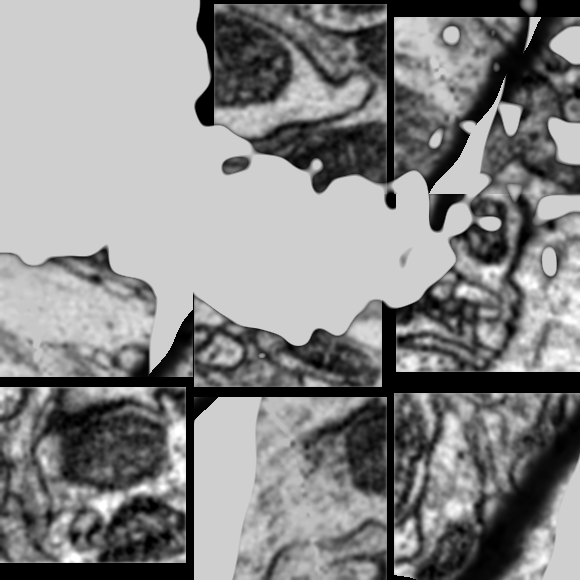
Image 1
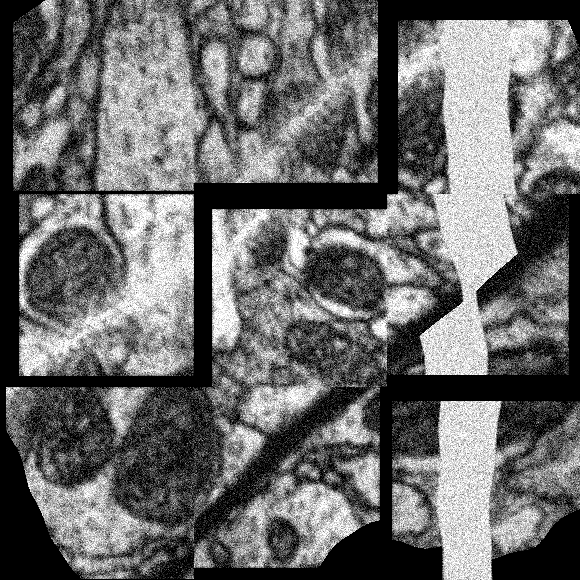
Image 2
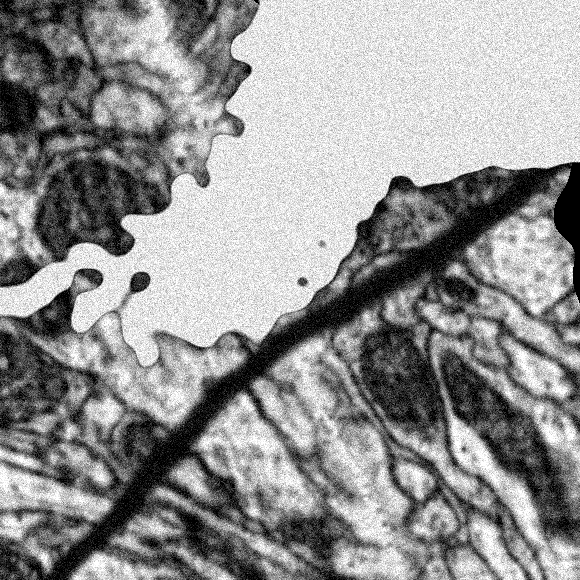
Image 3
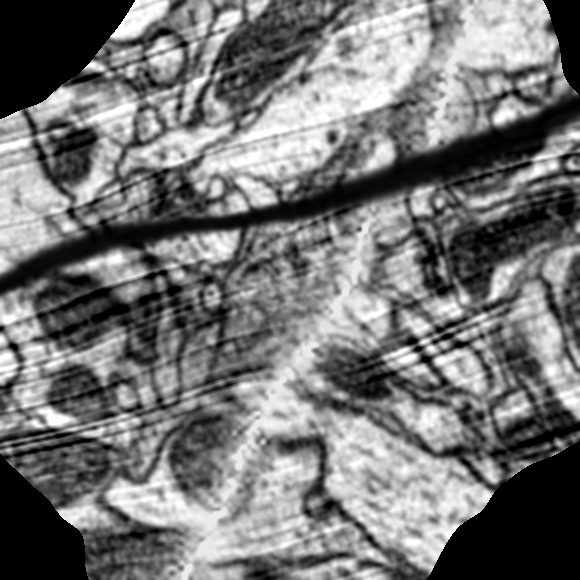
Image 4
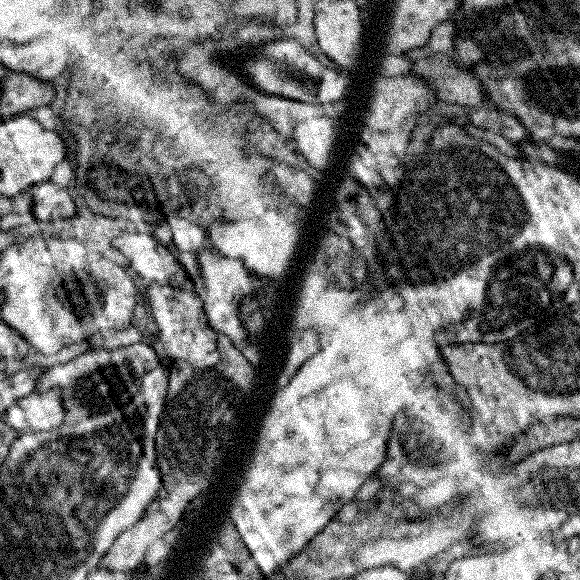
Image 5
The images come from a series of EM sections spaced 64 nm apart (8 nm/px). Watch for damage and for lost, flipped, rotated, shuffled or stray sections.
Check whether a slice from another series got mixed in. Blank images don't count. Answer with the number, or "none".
none

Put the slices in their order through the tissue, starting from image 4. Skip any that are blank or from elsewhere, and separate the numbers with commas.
4, 1, 2, 5, 3

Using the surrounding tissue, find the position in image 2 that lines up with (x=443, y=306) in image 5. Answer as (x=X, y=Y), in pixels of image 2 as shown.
(x=142, y=368)

